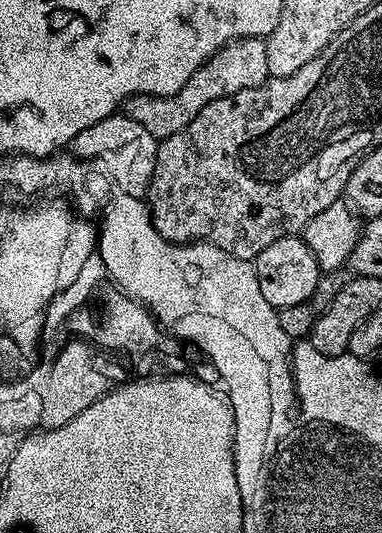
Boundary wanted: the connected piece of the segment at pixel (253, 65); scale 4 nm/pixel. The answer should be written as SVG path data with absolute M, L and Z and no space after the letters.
M239 38L237 42L229 42L223 46L216 55L182 84L182 88L176 94L168 98L156 98L152 94L133 94L131 98L125 98L122 113L130 120L136 120L158 140L174 136L174 132L182 132L206 104L210 104L219 98L230 96L234 92L242 92L246 88L258 88L268 81L268 65L266 64L266 41L263 38Z

